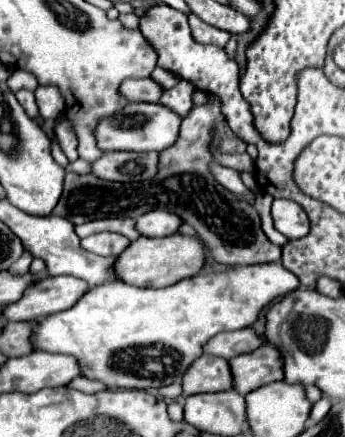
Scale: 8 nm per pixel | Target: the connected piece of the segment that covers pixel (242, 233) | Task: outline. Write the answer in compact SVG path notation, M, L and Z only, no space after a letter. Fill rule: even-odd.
M212 97L210 105L192 107L190 115L182 121L176 143L160 153L160 171L154 179L142 183L102 183L94 175L66 173L62 197L52 213L70 219L74 225L80 225L110 215L138 219L152 209L166 209L178 213L188 225L196 229L198 237L220 265L278 263L282 249L270 243L264 235L254 205L244 199L238 201L230 191L214 181L208 169L208 163L212 161L208 151L208 143L212 139L210 127L220 117L220 101L216 97Z

